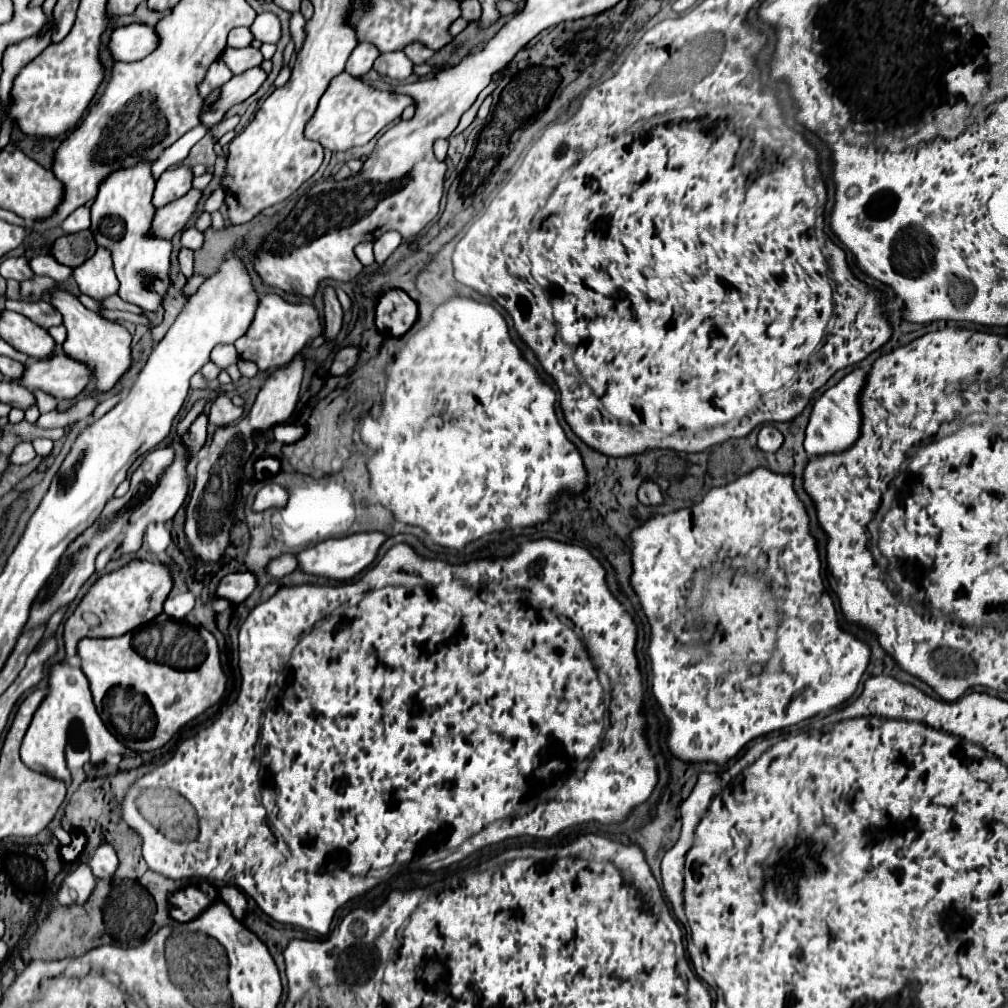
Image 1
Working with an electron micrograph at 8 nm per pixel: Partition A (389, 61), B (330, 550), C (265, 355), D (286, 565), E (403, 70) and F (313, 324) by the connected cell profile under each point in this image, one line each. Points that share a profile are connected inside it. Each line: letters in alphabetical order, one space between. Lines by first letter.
A E
B
C F
D

